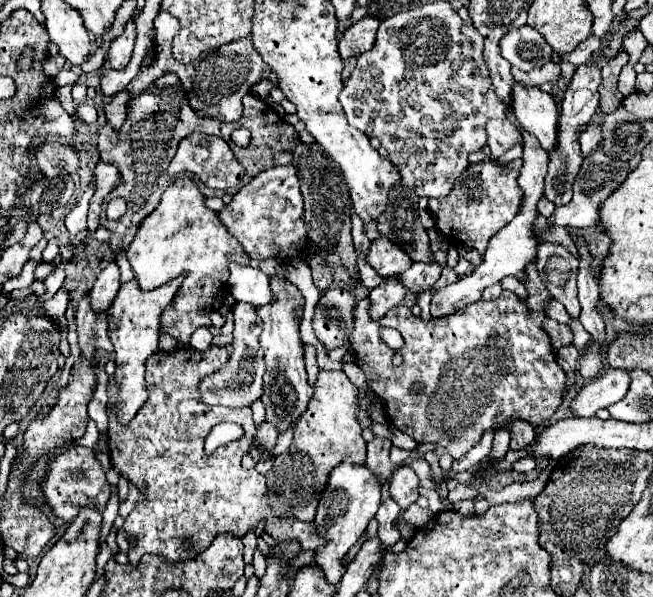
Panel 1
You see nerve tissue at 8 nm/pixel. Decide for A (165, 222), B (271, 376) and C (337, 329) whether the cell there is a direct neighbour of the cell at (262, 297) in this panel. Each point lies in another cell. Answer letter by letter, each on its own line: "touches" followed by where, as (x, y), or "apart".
A: touches (228, 271)
B: touches (272, 292)
C: apart

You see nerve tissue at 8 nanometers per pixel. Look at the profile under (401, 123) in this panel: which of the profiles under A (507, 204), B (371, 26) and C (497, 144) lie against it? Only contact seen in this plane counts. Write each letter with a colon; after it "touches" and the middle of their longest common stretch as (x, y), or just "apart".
A: touches (452, 185)
B: touches (373, 44)
C: touches (486, 124)

